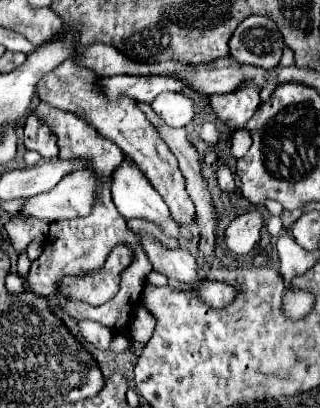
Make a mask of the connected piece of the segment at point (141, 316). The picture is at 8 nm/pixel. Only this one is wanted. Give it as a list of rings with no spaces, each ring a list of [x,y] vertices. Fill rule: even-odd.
[[[140,306],[132,318],[132,326],[130,326],[130,332],[134,336],[134,340],[146,344],[154,332],[154,326],[156,326],[156,318],[152,316],[150,310],[146,310],[144,306]]]

